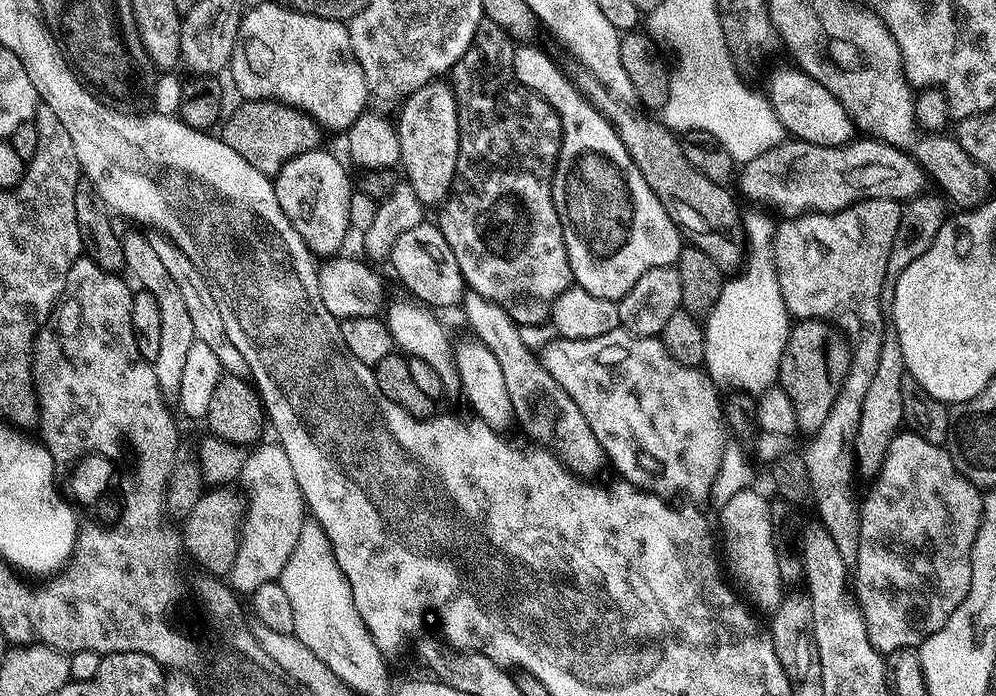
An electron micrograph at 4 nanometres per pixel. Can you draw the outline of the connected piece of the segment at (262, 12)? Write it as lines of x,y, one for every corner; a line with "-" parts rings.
280,2
256,4
243,13
230,63
231,72
232,80
244,100
280,100
283,104
302,109
307,116
313,116
326,130
333,128
343,133
365,112
370,103
362,66
351,49
348,24
343,20
327,20
296,12

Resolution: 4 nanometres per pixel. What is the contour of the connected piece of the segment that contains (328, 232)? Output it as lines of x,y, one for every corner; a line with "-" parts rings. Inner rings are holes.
324,151
307,152
298,154
298,158
290,158
290,162
286,162
286,166
282,166
282,170
276,173
274,183
278,194
278,206
282,206
286,218
290,218
290,226
294,226
298,234
302,234
302,242
306,242
306,246
317,257
332,258
343,249
340,247
343,246
344,239
350,236
348,223
354,184
350,176
348,180
348,172
340,165
339,158

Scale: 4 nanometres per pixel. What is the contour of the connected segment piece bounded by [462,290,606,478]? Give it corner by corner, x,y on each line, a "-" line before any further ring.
471,290
465,291
462,299
463,308
464,316
468,319
469,326
472,327
471,335
475,339
481,340
490,350
490,354
494,354
494,358
498,358
498,366
502,369
502,379
506,381
508,405
512,408
515,423
520,423
521,430
528,435
525,437
531,443
541,444
544,448
551,449
577,475
585,478
593,477
593,473
606,462
602,446
598,442
598,438
594,438
594,430
590,430
590,422
586,422
582,410
578,410
578,406
574,406
574,398
570,398
570,394
566,394
566,390
562,390
562,386
558,386
558,382
554,382
554,378
546,370
543,359
537,353
535,356
528,349
528,344
524,341
523,334
520,333
523,331
518,327
516,321
508,317
506,310
502,310
494,302
482,298
482,294

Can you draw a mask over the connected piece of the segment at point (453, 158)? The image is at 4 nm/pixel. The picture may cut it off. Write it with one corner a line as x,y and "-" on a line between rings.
437,78
414,90
399,105
400,120
395,121
400,147
399,167
408,174
407,181
425,206
439,205
447,200
456,179
458,166
458,106
451,83

